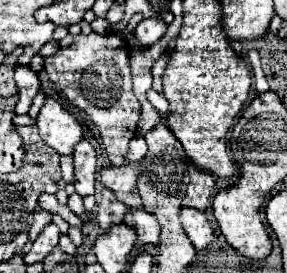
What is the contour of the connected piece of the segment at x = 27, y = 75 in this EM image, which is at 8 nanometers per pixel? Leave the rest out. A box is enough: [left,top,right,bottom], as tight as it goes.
[16,65,40,113]

